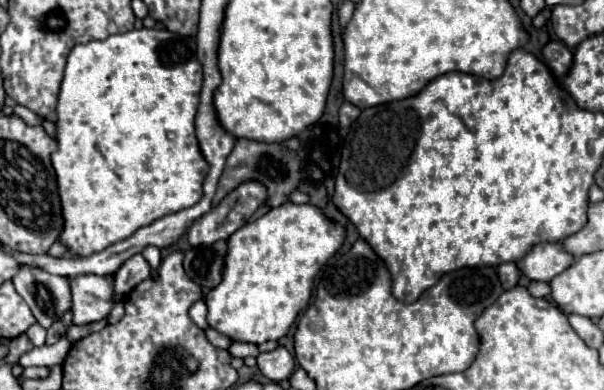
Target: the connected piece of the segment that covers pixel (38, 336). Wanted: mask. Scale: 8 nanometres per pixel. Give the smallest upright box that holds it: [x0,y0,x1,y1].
[26,323,47,347]

